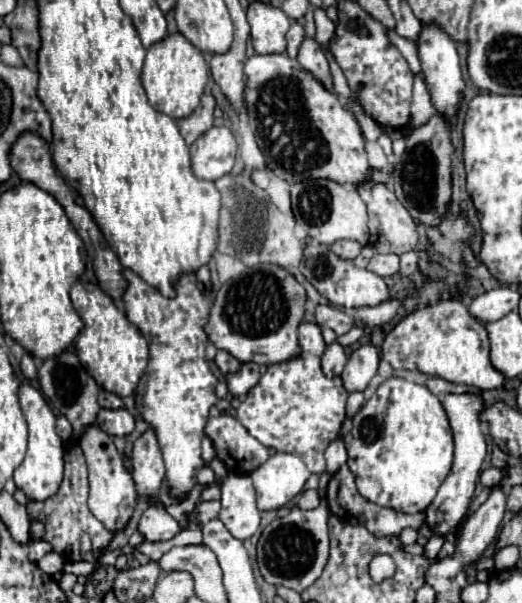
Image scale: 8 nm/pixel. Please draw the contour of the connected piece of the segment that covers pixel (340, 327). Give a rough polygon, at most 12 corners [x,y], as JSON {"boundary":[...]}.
{"boundary":[[317,305],[315,317],[321,327],[337,337],[353,327],[353,317],[333,305]]}

